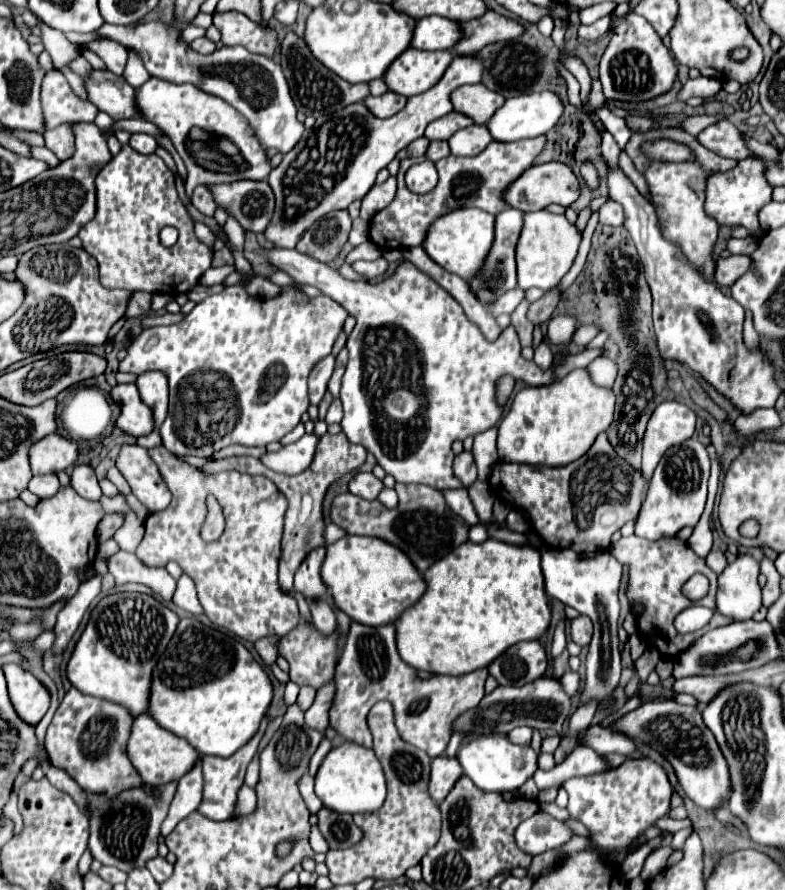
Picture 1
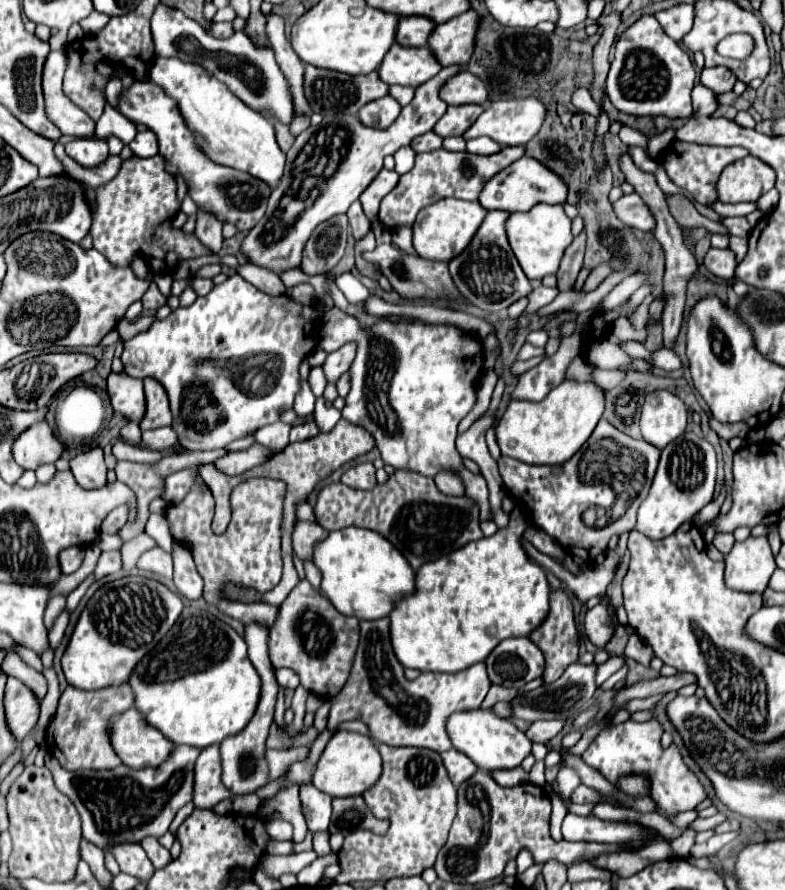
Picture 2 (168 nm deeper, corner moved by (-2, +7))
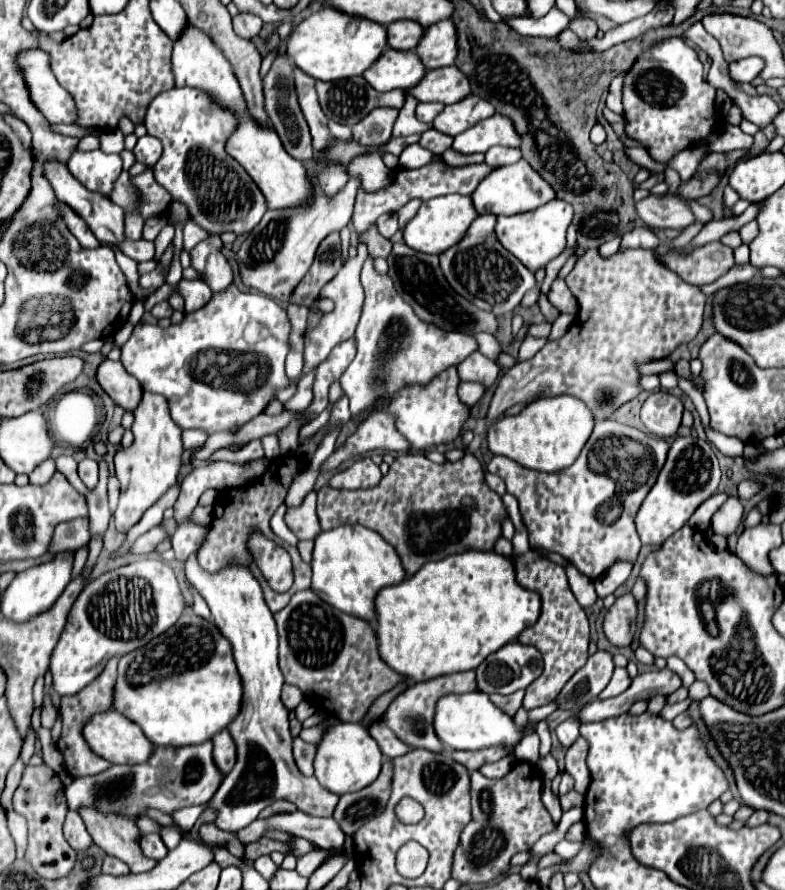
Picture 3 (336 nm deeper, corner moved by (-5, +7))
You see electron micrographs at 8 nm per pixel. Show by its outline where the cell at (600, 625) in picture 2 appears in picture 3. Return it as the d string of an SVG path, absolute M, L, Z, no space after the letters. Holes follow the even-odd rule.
M626 593L616 599L604 619L604 633L608 641L616 647L626 647L634 639L634 621L638 617L638 601L632 593Z

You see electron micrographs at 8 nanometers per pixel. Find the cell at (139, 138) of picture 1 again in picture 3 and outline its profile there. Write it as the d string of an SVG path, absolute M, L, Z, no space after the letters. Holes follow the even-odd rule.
M144 135L138 139L138 143L134 147L134 155L136 155L136 161L140 161L144 165L154 165L162 155L162 143L156 137Z

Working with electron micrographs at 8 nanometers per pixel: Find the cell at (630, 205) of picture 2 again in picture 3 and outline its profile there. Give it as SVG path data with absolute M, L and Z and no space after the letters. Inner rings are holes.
M650 195L636 203L640 219L654 229L684 229L696 221L688 203L672 195Z

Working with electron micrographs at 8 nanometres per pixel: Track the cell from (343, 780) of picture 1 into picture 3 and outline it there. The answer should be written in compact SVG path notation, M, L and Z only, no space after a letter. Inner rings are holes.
M336 723L330 725L320 743L316 745L316 757L314 757L314 777L322 787L336 795L360 791L368 787L380 773L382 767L382 751L378 749L378 743L370 737L368 729L358 723Z

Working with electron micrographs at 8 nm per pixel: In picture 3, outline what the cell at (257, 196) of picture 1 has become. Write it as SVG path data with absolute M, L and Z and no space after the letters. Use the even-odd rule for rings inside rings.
M176 87L172 91L160 93L148 105L144 125L148 129L148 135L160 139L164 145L164 153L152 169L154 179L158 181L158 185L162 185L172 195L174 201L186 205L190 219L196 225L200 225L202 229L206 229L208 233L214 233L214 235L222 235L226 231L244 235L244 233L250 233L260 223L262 215L268 209L264 205L264 195L260 193L256 183L250 179L250 175L244 171L244 167L226 153L226 141L240 125L240 117L234 111L220 107L208 93L204 93L200 89Z

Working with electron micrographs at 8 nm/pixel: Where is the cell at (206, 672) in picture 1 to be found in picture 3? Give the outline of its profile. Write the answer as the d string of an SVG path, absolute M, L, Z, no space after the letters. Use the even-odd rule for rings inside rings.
M188 609L168 631L120 657L112 707L136 723L152 745L198 745L236 717L240 685L224 635Z

